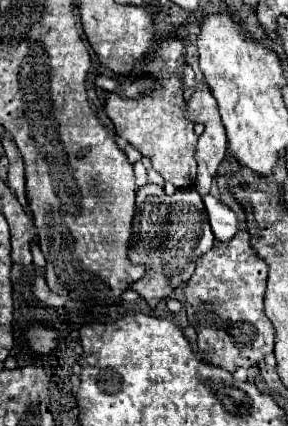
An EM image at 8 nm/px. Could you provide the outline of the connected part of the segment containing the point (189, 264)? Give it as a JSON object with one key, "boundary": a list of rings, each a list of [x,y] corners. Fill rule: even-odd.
{"boundary":[[[147,183],[137,191],[129,243],[129,259],[145,265],[145,275],[129,289],[137,291],[151,307],[155,307],[161,299],[167,299],[175,287],[189,281],[195,261],[205,255],[213,243],[215,235],[209,227],[207,211],[195,189],[179,189],[173,197],[169,197],[163,187]]]}

